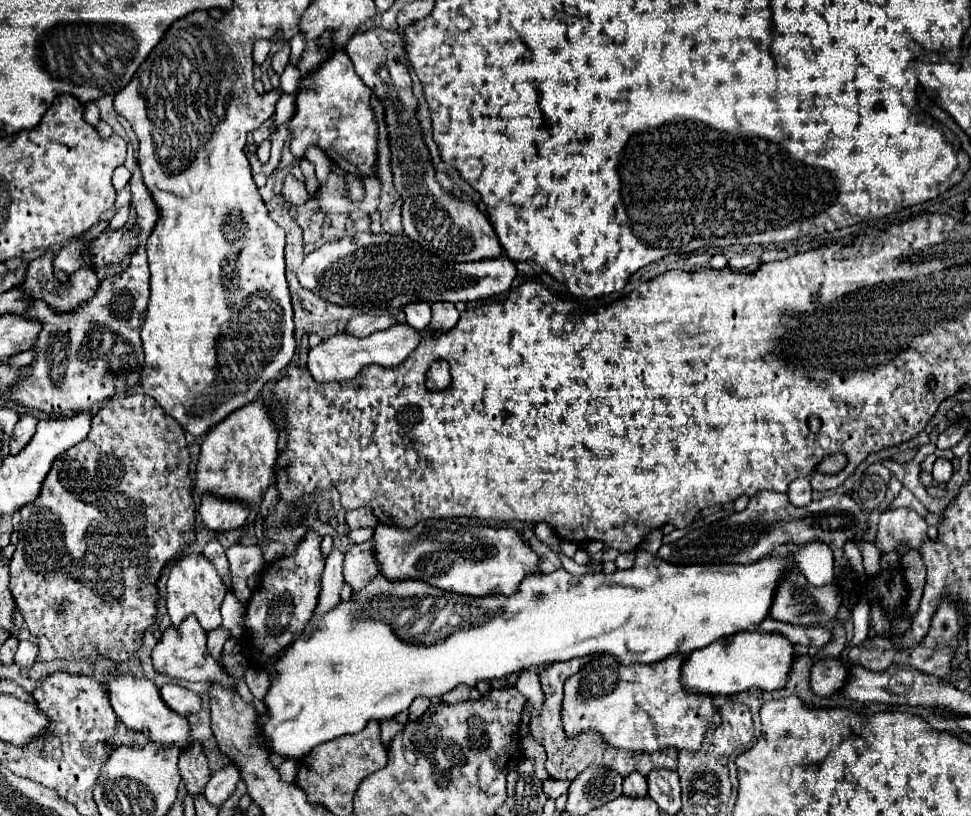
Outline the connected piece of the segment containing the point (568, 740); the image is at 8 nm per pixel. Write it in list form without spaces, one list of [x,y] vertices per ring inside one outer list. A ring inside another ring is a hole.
[[[587,657],[587,659],[569,659],[567,663],[549,663],[549,665],[545,665],[545,667],[541,667],[541,671],[539,671],[539,681],[541,681],[541,687],[543,687],[543,693],[545,693],[545,701],[543,701],[543,709],[539,711],[539,713],[535,713],[535,715],[531,715],[531,733],[533,733],[533,737],[545,747],[545,753],[547,753],[547,761],[545,761],[545,767],[547,767],[547,771],[549,771],[549,775],[551,775],[551,779],[567,779],[567,781],[573,781],[583,769],[587,769],[587,767],[591,767],[591,765],[603,765],[603,767],[609,767],[609,769],[617,769],[623,777],[625,775],[629,775],[629,773],[633,773],[633,771],[641,771],[641,765],[643,763],[647,763],[649,765],[649,771],[651,769],[677,769],[677,749],[673,749],[673,747],[667,747],[667,749],[661,749],[661,751],[655,751],[655,753],[631,753],[631,751],[621,751],[621,749],[617,749],[617,747],[609,747],[607,743],[605,743],[605,739],[603,739],[603,735],[599,735],[597,731],[583,731],[583,733],[579,733],[577,737],[571,737],[571,735],[567,735],[565,731],[563,731],[563,723],[561,723],[561,699],[563,699],[563,683],[565,683],[565,679],[569,679],[571,675],[575,675],[587,661],[589,661],[591,657]]]

